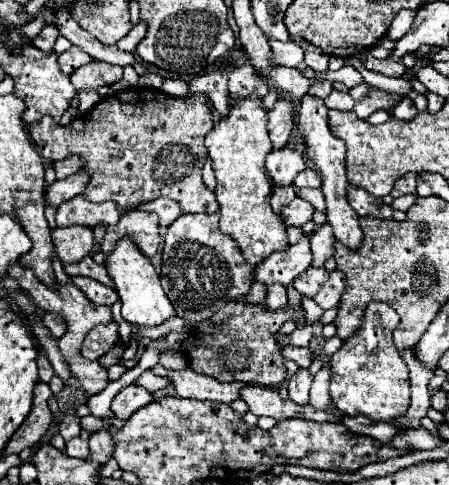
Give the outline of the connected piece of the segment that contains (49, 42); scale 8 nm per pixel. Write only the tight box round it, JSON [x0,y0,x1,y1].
[32,25,60,53]

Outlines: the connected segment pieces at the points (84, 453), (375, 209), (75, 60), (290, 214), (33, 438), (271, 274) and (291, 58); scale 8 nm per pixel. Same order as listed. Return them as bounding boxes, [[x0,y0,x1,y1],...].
[[66,437,90,459],[348,187,394,219],[58,47,94,76],[282,197,314,225],[4,381,54,455],[252,237,312,287],[269,40,304,67]]

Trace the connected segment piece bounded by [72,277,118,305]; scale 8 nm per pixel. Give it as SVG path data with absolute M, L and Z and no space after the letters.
M74 277L72 283L96 305L112 305L114 301L118 301L118 295L114 289L90 279L90 277Z

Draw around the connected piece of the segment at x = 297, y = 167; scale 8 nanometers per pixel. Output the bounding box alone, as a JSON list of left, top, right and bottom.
[266,147,306,187]

